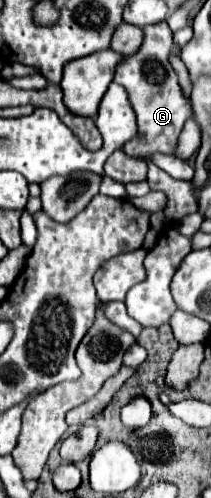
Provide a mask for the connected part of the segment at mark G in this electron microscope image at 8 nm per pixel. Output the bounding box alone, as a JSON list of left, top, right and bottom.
[114,21,192,159]

